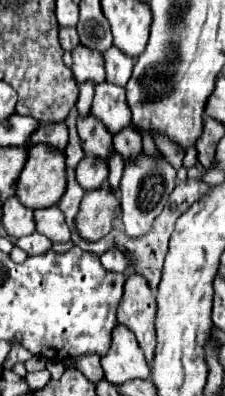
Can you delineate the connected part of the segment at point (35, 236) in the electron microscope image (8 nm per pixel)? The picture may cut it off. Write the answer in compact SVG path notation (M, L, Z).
M33 232L33 234L23 236L23 238L17 240L17 246L23 248L29 256L41 254L41 252L45 252L45 250L51 250L51 244L53 244L53 242L51 242L47 236L39 234L39 232Z

